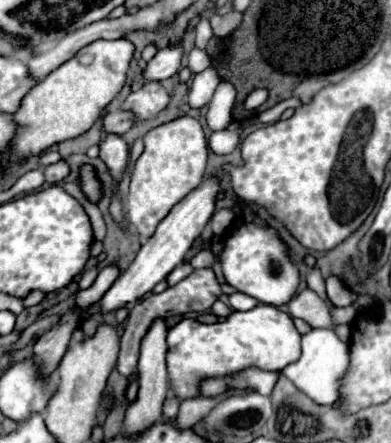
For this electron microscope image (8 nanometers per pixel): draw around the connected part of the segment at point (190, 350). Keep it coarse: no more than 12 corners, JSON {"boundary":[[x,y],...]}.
{"boundary":[[258,304],[222,322],[168,330],[178,400],[206,378],[284,370],[302,334],[288,312]]}

